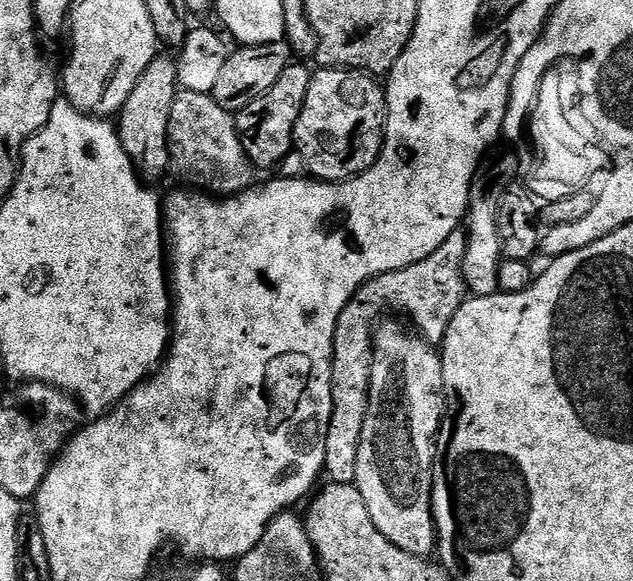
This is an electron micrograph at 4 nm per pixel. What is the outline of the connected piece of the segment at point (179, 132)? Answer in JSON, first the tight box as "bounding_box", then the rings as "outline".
{"bounding_box":[168,90,256,197],"outline":[[[179,90],[172,105],[172,117],[168,121],[168,149],[170,150],[170,171],[179,179],[179,184],[198,193],[209,193],[214,197],[229,197],[248,191],[255,186],[256,168],[238,136],[235,116],[216,105],[213,94],[205,95],[195,91]]]}

